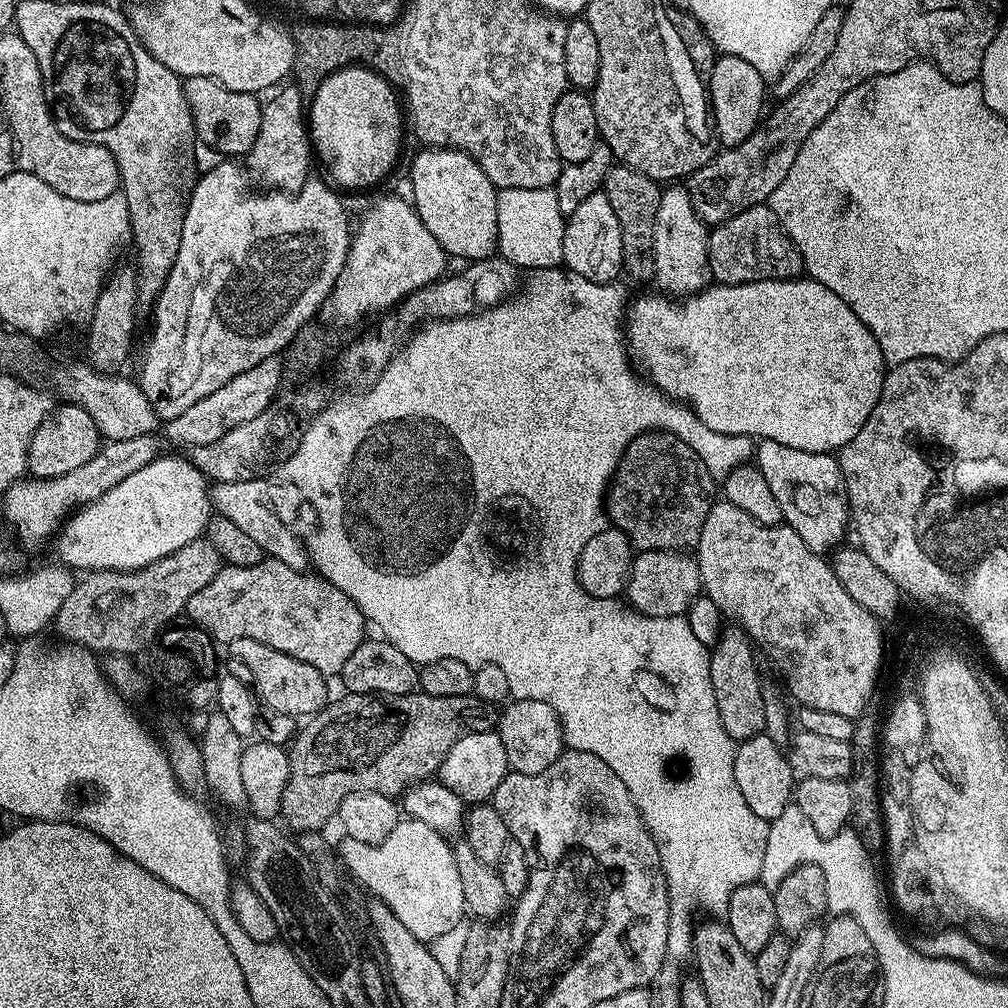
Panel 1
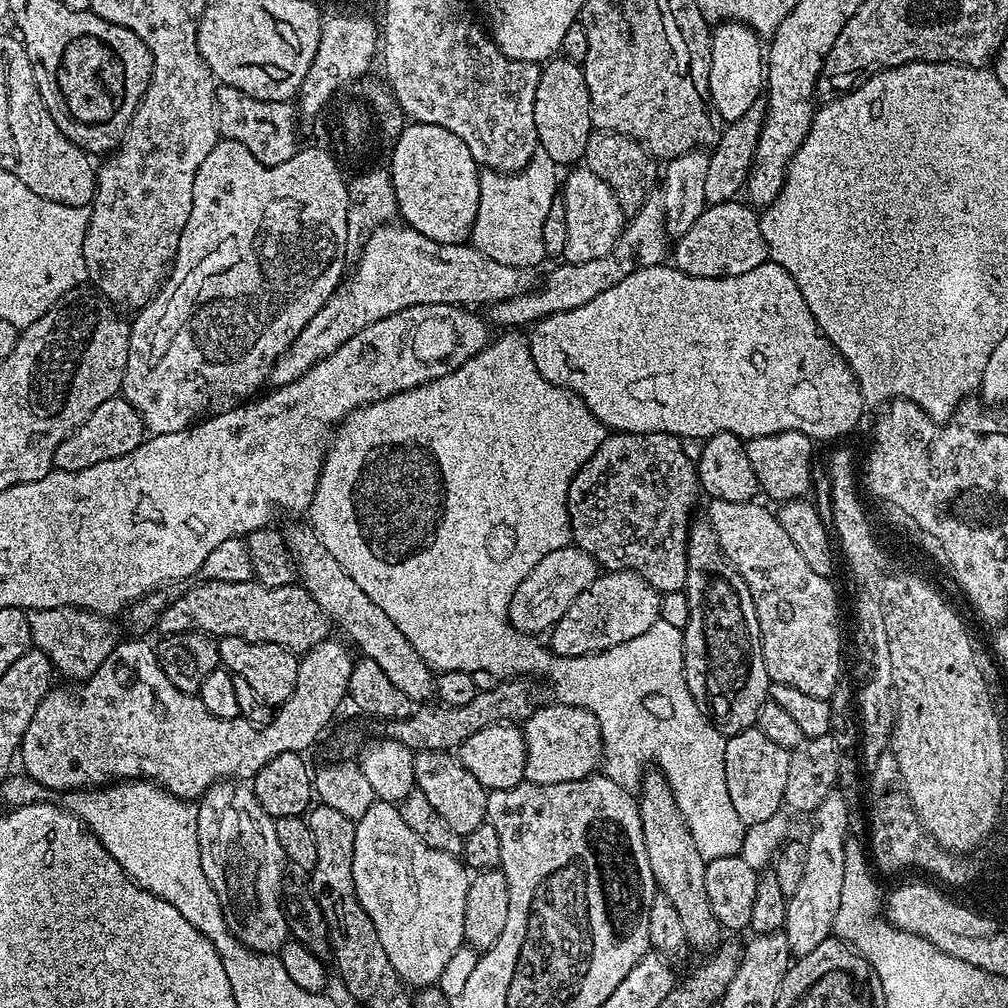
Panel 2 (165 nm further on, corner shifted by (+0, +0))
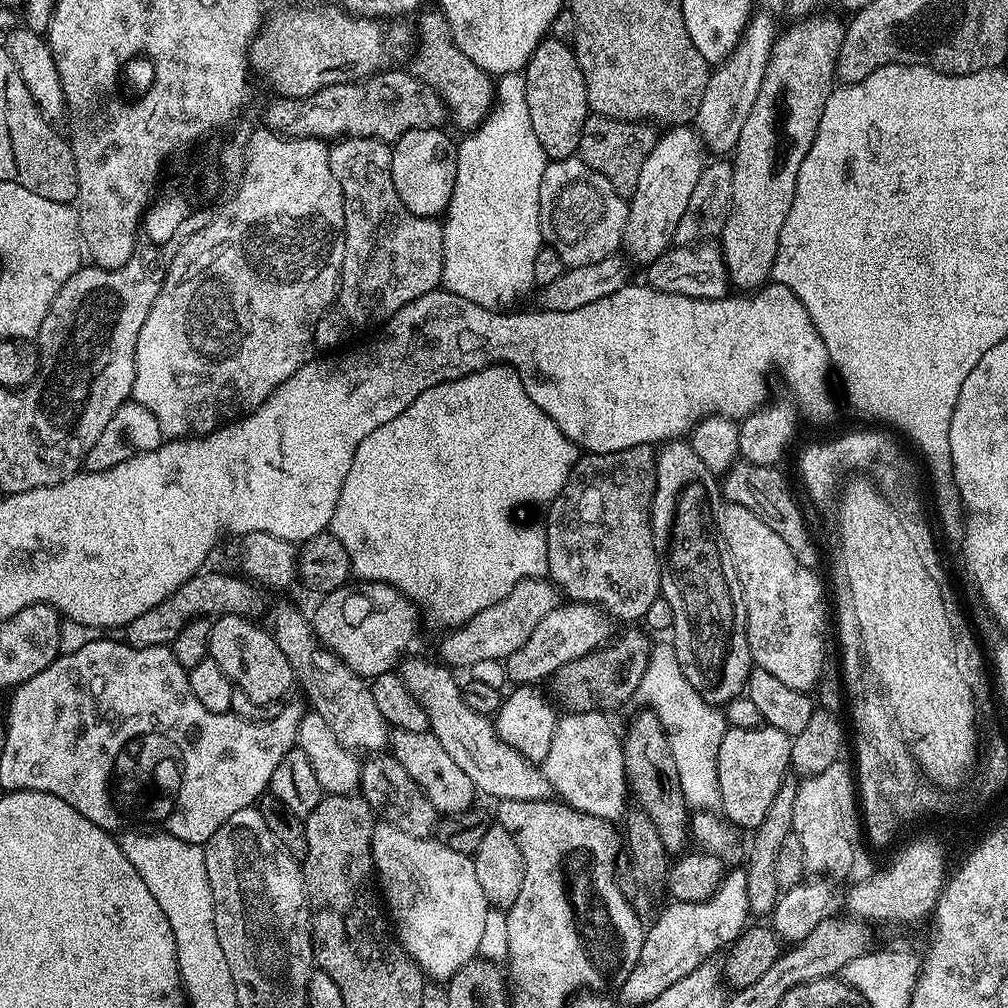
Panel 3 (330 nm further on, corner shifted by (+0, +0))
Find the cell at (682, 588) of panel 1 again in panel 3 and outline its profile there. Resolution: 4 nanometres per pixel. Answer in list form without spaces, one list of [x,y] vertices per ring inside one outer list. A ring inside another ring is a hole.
[[[561,603],[550,610],[542,622],[538,622],[534,634],[530,634],[523,646],[504,661],[509,681],[516,686],[536,686],[539,680],[547,681],[562,666],[566,666],[566,662],[574,662],[574,658],[582,658],[609,643],[614,636],[611,622],[609,613],[598,604]]]

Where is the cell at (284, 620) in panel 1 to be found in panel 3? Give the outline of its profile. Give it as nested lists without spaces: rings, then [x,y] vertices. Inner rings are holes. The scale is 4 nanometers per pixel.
[[[208,571],[191,576],[185,584],[178,586],[178,590],[174,590],[174,594],[170,594],[170,598],[146,610],[146,614],[138,614],[138,618],[134,618],[134,622],[126,626],[127,643],[133,648],[163,648],[171,645],[172,640],[178,638],[178,634],[184,629],[184,625],[192,620],[217,616],[251,617],[252,611],[260,604],[261,593],[239,575],[227,576],[224,572]]]

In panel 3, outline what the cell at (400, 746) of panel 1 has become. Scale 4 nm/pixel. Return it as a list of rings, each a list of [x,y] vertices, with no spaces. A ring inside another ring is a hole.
[[[628,632],[621,640],[613,639],[595,652],[582,658],[574,658],[574,662],[566,662],[566,666],[562,666],[550,678],[551,699],[561,709],[564,707],[565,713],[611,713],[611,708],[626,703],[631,696],[635,697],[639,693],[642,674],[646,674],[649,651],[650,643],[648,644],[647,638],[642,633]]]

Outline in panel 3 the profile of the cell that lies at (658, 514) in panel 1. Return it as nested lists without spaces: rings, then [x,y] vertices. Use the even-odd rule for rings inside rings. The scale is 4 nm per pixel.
[[[643,444],[642,446],[630,446],[626,450],[618,450],[617,452],[601,452],[599,454],[584,454],[577,460],[575,466],[570,470],[570,474],[566,478],[566,486],[562,486],[562,490],[552,499],[552,505],[549,506],[546,513],[546,523],[548,525],[548,570],[547,575],[562,589],[569,601],[579,602],[581,604],[598,604],[606,609],[613,617],[618,616],[622,620],[637,620],[643,621],[644,615],[650,610],[650,606],[655,600],[661,599],[662,596],[662,556],[656,547],[656,537],[652,535],[652,499],[656,494],[656,463],[657,463],[657,449],[651,444]]]

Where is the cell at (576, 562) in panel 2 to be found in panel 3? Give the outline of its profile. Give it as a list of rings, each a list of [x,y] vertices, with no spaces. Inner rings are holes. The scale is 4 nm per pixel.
[[[533,578],[515,584],[510,594],[506,594],[506,598],[474,614],[474,618],[445,635],[448,637],[444,640],[443,659],[456,670],[467,669],[474,662],[483,660],[507,660],[510,654],[514,654],[514,650],[523,646],[530,634],[534,634],[538,622],[542,622],[542,618],[546,618],[550,610],[557,608],[556,592],[558,596],[557,585],[548,578]]]

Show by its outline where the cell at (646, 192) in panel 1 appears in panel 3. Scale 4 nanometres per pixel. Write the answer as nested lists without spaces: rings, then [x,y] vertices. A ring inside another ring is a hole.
[[[589,115],[580,139],[579,159],[586,162],[598,174],[602,174],[614,186],[614,190],[630,198],[638,190],[638,176],[642,174],[642,162],[654,150],[658,132],[651,123],[635,120],[615,120],[609,116]],[[653,128],[653,129],[652,129]]]

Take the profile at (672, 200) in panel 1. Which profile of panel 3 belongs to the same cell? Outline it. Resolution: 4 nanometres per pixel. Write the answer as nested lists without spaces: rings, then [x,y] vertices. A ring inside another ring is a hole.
[[[766,10],[753,13],[738,46],[709,75],[706,93],[702,96],[702,105],[694,121],[694,130],[705,149],[709,153],[714,152],[713,155],[722,156],[735,149],[743,123],[746,122],[746,117],[758,98],[762,77],[769,64],[769,54],[778,35],[778,27],[776,28],[771,16],[773,15]]]

